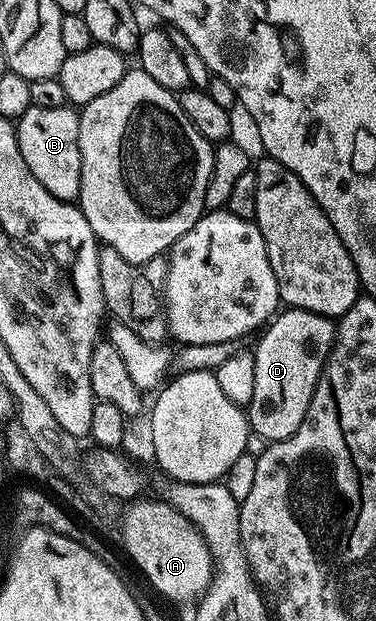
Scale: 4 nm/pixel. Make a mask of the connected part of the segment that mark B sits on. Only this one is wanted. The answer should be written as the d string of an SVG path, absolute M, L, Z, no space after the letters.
M72 106L59 109L29 107L16 120L19 153L31 169L31 177L51 193L51 197L71 203L81 198L81 154L79 153L79 114Z

